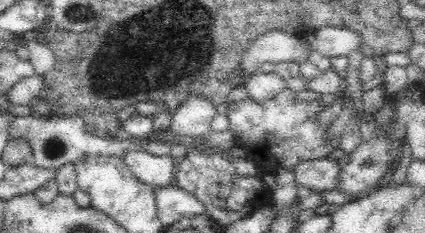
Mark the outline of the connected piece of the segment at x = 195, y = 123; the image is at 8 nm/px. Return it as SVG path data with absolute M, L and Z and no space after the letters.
M192 95L170 116L168 130L174 135L189 136L193 139L210 132L210 122L216 114L216 104L204 95Z

